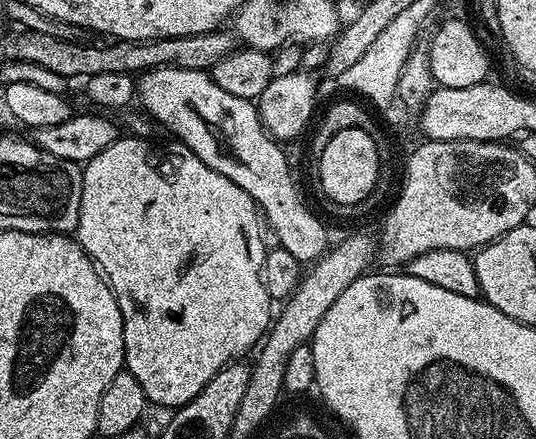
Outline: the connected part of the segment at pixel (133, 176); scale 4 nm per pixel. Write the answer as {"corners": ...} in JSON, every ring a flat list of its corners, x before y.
{"corners":[[127,134,105,146,101,154,82,165,83,185,77,239,80,246,87,251,88,258,95,263,96,268,111,285,111,292,119,303,123,319,123,362,126,371,131,372,133,378,137,378,137,382,141,382,141,390,145,390,152,405,160,404,163,408,174,410,189,403,220,370,228,364,236,363,247,351,250,353,262,341,273,323,273,302,269,294,265,294,261,278,265,242,259,229,260,209,253,198,235,182,231,182,217,170,210,169,201,162,201,158,193,150,183,144,175,142,172,143,172,148,162,148,159,144,150,144,151,142,150,139]]}

